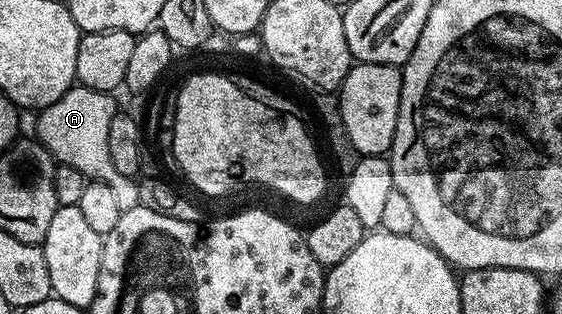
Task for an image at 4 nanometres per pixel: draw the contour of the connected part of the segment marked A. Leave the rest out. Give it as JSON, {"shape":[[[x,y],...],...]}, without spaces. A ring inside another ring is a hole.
{"shape":[[[74,85],[68,93],[59,97],[50,107],[44,108],[37,119],[36,138],[53,154],[58,164],[66,163],[79,173],[83,173],[86,180],[98,179],[111,185],[112,191],[119,197],[119,209],[123,212],[138,206],[138,180],[119,173],[111,161],[111,149],[107,149],[107,133],[111,129],[111,121],[118,114],[119,107],[113,100],[114,96],[107,91],[96,91],[90,87]]]}

